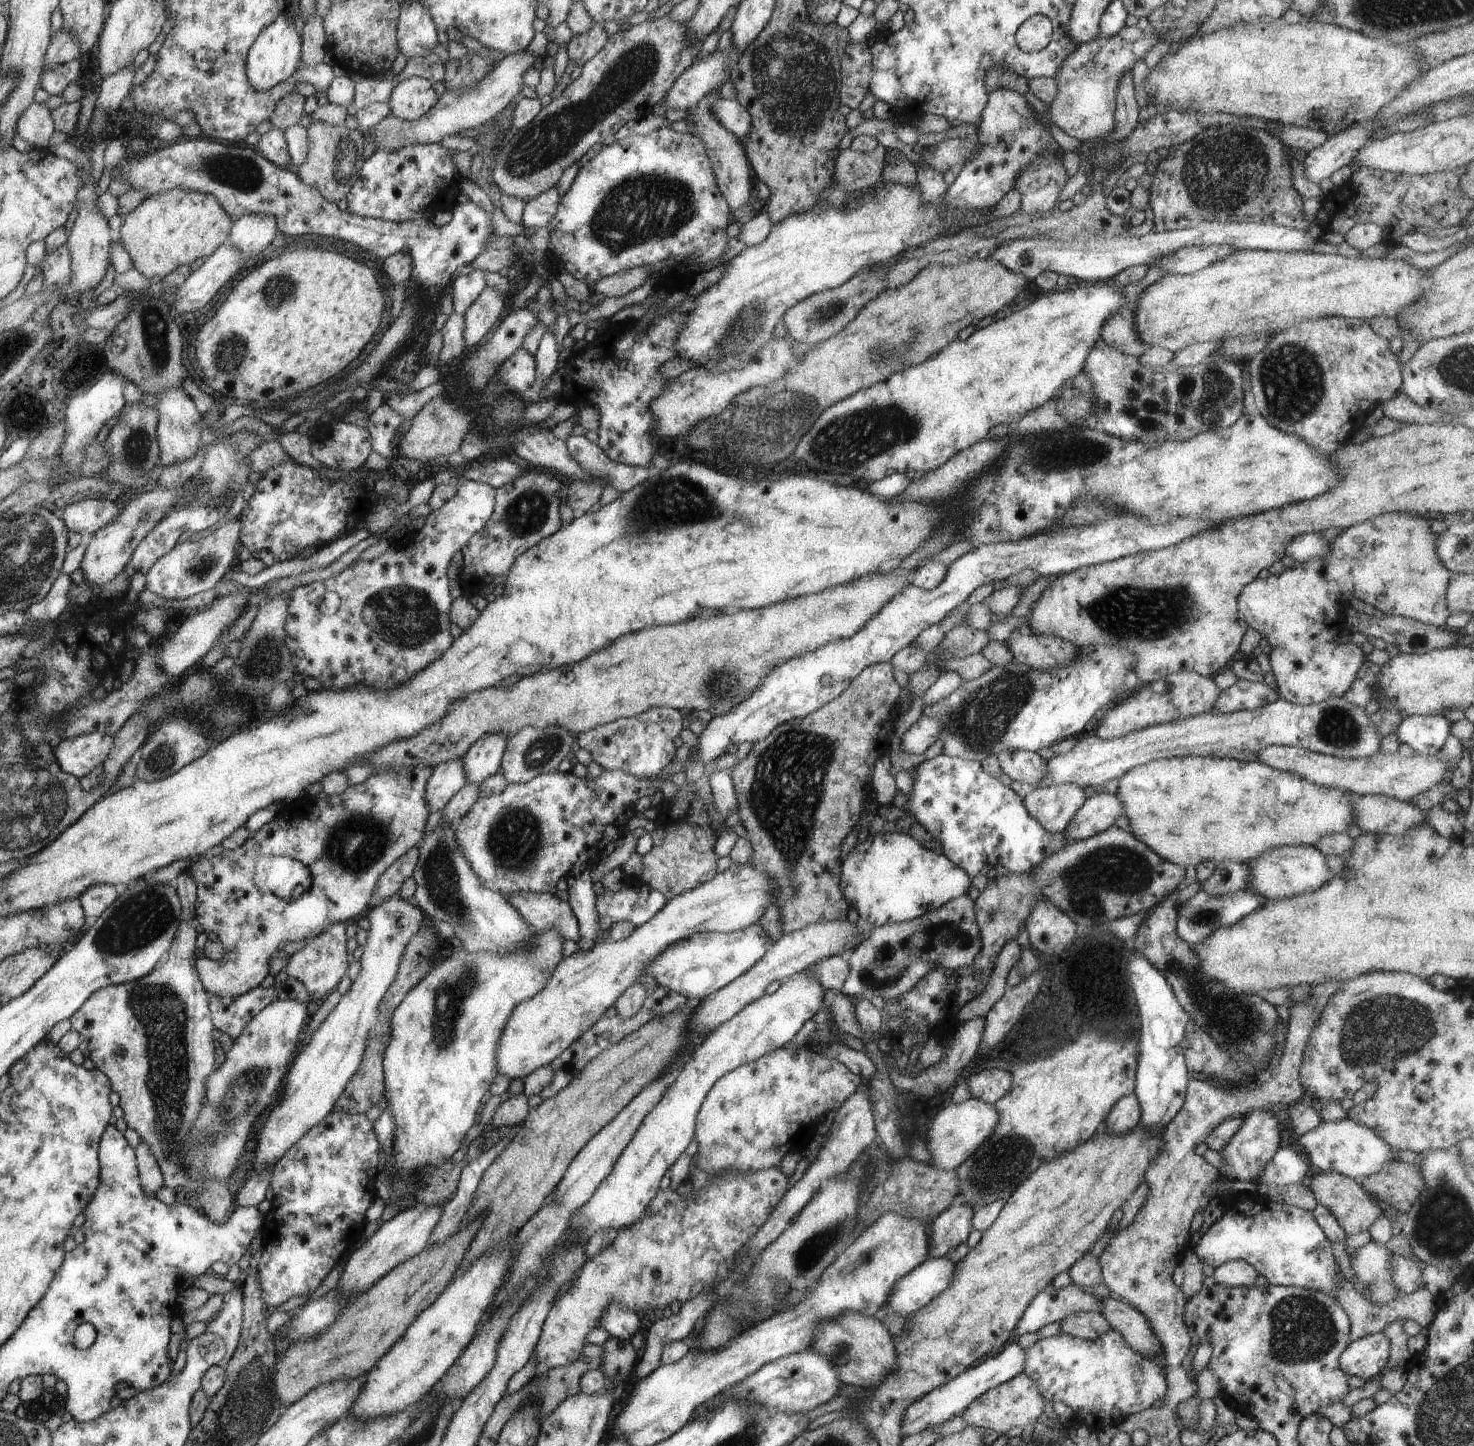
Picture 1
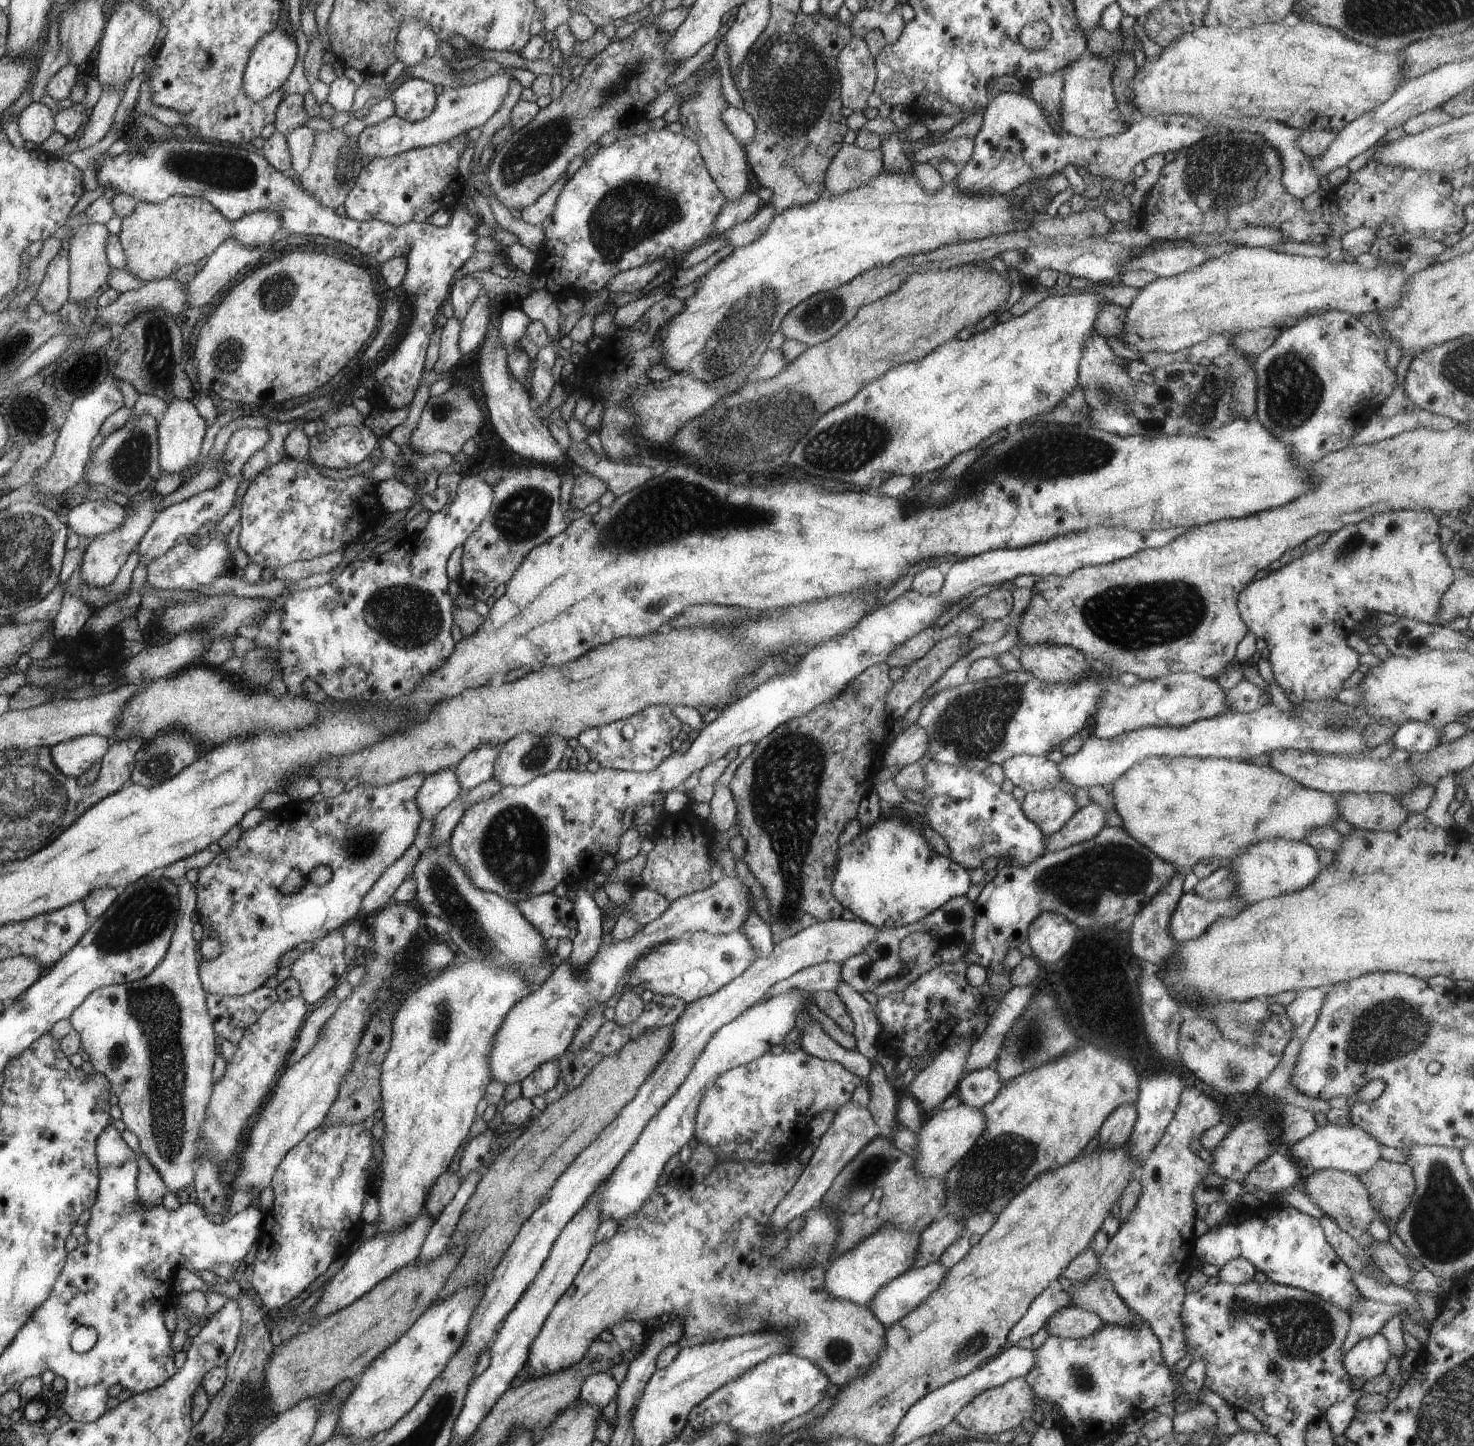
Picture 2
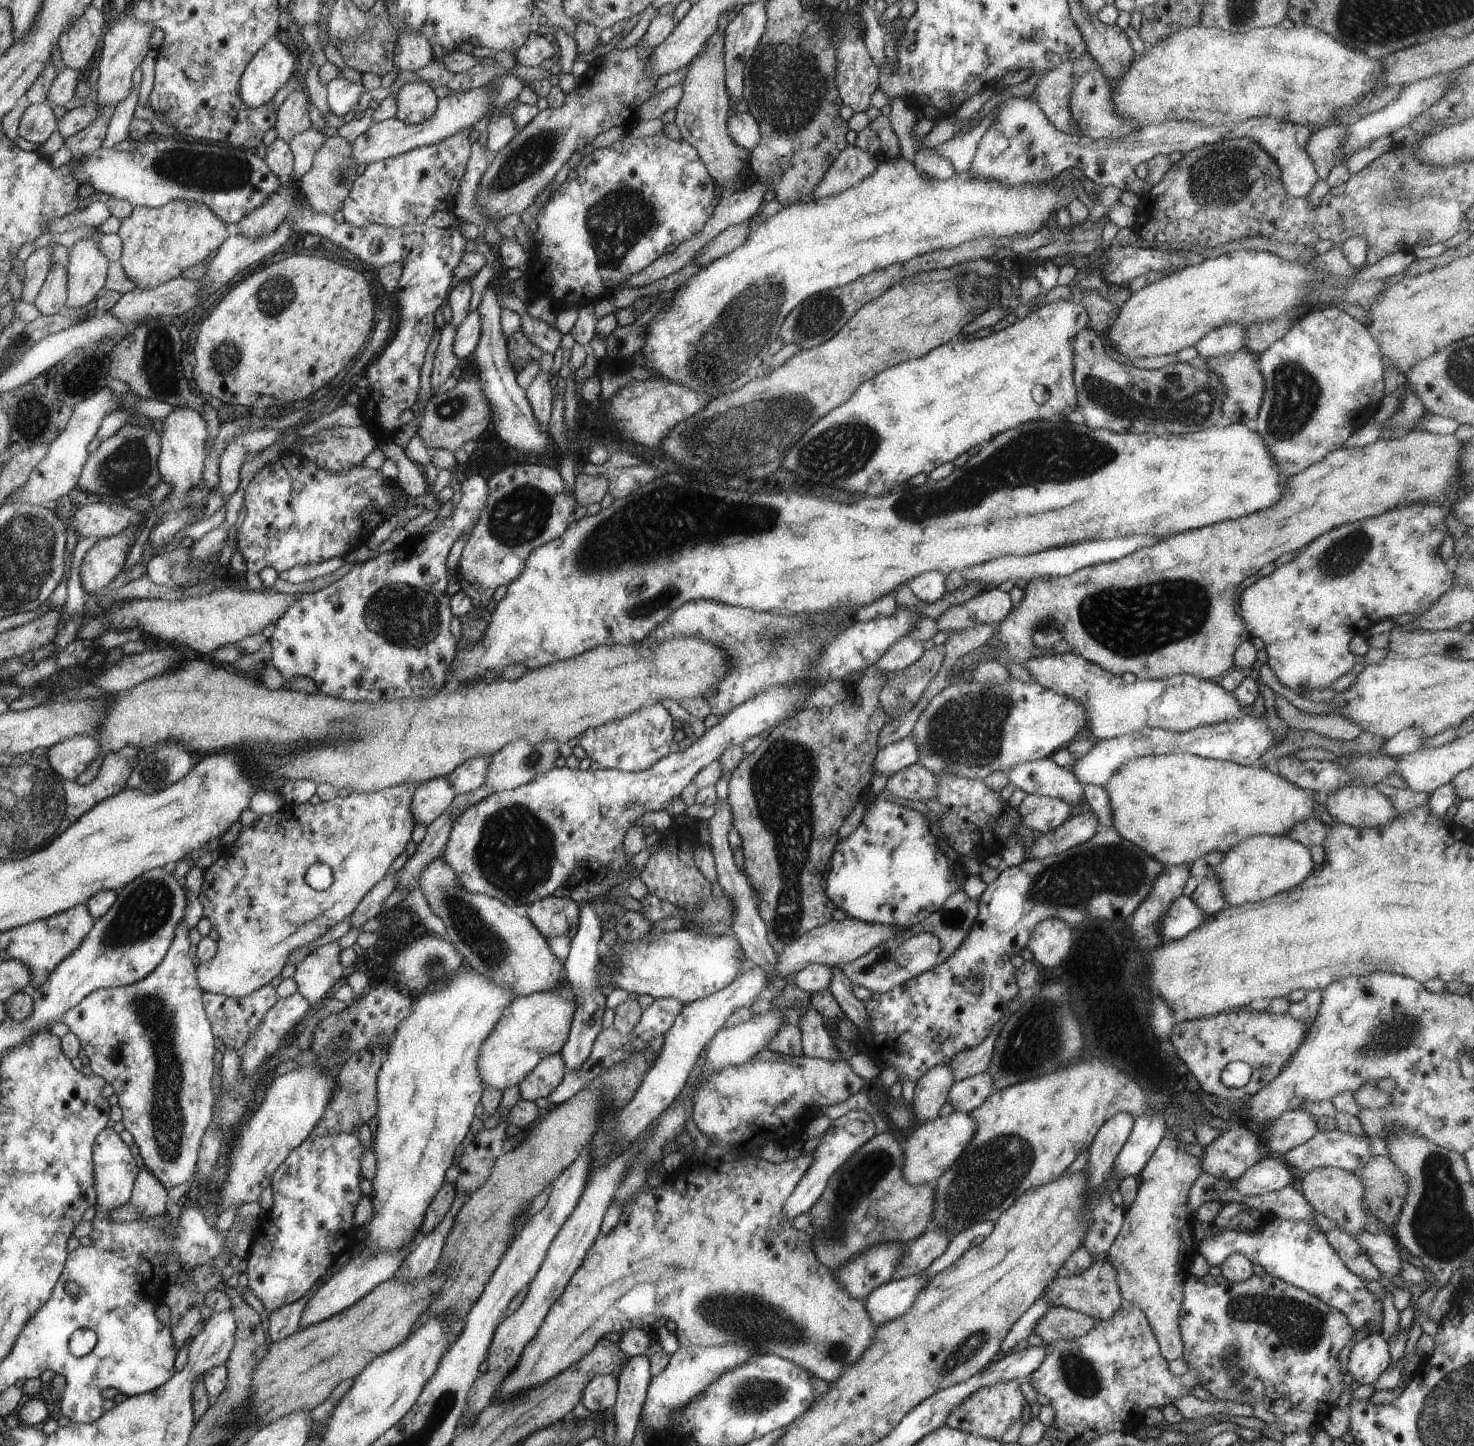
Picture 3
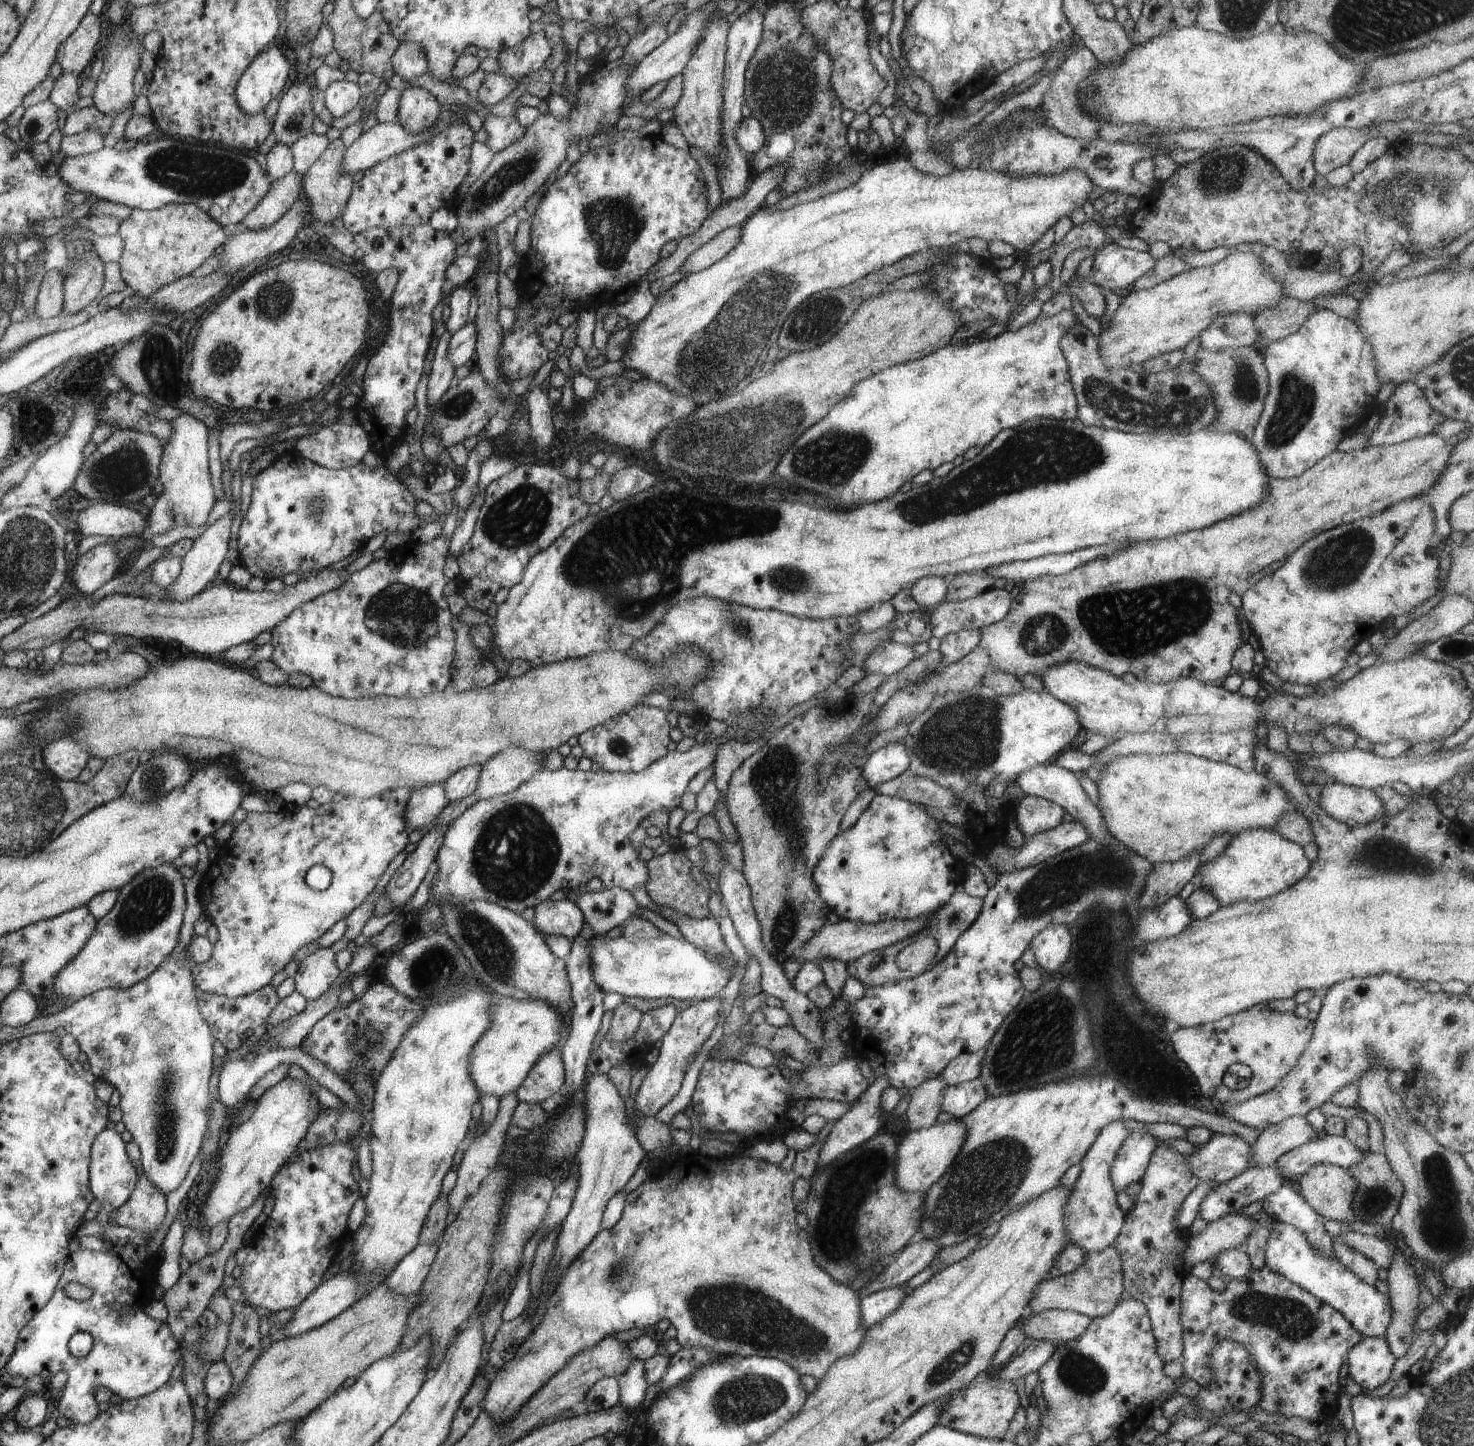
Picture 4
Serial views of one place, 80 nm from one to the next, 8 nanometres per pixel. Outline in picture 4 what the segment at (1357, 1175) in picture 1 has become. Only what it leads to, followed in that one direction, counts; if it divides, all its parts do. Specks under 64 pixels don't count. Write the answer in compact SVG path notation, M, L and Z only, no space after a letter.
M1324 1132L1316 1139L1286 1152L1275 1163L1276 1170L1286 1178L1299 1178L1306 1170L1318 1164L1332 1164L1348 1169L1364 1160L1362 1152L1354 1142L1349 1142L1343 1135L1329 1136Z

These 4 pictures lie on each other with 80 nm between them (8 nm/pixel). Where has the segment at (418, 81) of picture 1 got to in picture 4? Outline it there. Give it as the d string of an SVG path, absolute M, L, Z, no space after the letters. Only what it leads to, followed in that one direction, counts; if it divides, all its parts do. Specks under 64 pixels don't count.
M410 84L402 90L399 104L395 123L416 135L430 130L442 112L442 107L431 92Z

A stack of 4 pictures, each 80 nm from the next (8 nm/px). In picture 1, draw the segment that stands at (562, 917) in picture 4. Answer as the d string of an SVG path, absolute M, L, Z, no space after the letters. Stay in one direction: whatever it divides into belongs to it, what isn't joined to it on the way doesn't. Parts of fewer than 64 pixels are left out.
M521 892L505 897L538 933L555 929L566 941L581 940L580 923L573 913L570 902L561 900L557 894Z

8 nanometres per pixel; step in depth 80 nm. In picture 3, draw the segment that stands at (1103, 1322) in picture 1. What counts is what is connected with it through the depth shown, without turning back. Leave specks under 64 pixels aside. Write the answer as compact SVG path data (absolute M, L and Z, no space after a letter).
M1050 1307L1034 1327L1033 1333L1047 1345L1056 1341L1071 1341L1086 1334L1095 1318L1064 1307Z

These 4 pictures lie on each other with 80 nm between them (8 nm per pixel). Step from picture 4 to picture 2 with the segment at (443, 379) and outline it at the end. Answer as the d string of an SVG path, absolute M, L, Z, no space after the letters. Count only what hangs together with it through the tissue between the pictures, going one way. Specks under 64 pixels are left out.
M454 316L442 325L439 357L433 367L436 374L446 377L448 370L454 368L454 364L462 358L463 354L458 346L461 330L461 322Z

